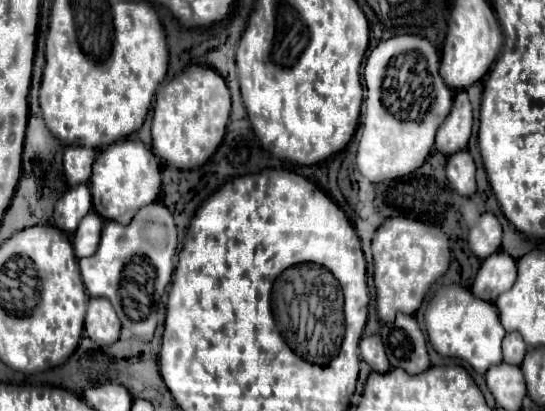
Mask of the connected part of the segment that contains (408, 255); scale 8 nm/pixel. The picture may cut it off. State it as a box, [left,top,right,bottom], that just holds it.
[373,217,449,323]

